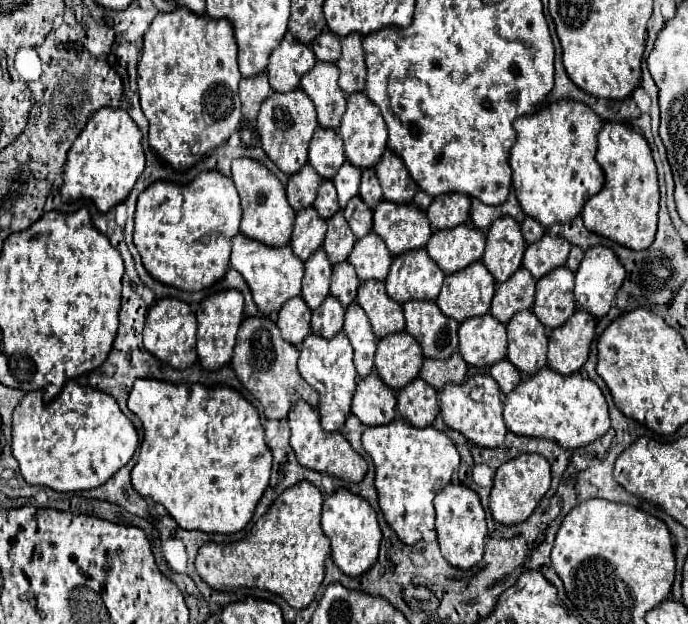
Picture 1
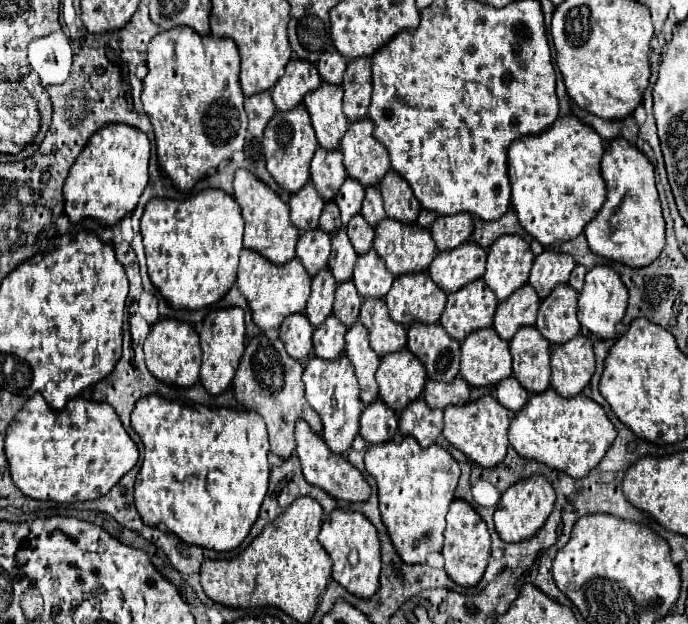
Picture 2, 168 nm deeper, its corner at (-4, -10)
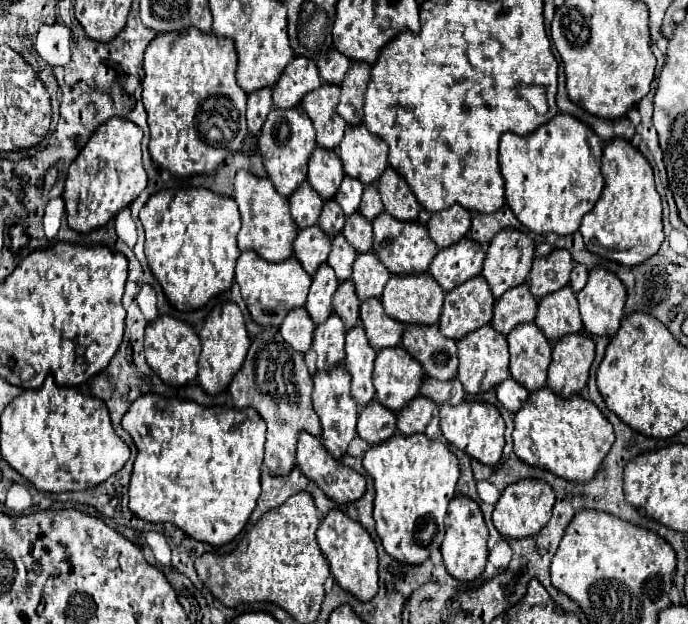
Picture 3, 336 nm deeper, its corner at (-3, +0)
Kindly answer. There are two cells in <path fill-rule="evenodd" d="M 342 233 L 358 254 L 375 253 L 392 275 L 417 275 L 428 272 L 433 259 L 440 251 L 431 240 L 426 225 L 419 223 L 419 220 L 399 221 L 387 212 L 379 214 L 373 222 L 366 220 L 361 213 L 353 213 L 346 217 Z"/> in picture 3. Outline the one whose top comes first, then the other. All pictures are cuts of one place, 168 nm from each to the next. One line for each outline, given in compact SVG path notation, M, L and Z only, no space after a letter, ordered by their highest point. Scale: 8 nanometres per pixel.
M384 212L374 219L372 228L374 233L372 253L377 255L392 275L417 275L428 272L433 259L440 251L431 240L426 225L419 223L419 220L399 221Z
M353 213L346 217L342 233L345 240L358 254L372 252L374 239L372 222L366 220L366 217L362 217L361 213Z

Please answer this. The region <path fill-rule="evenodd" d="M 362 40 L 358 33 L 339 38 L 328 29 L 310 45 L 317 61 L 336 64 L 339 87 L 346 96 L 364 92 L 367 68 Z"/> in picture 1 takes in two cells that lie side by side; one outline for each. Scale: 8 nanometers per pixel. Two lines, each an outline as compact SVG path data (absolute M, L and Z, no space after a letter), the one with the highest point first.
M329 29L310 45L317 61L336 63L341 56L340 38L334 35Z
M358 33L340 38L341 56L336 62L339 69L339 87L345 95L364 92L367 76L363 38Z

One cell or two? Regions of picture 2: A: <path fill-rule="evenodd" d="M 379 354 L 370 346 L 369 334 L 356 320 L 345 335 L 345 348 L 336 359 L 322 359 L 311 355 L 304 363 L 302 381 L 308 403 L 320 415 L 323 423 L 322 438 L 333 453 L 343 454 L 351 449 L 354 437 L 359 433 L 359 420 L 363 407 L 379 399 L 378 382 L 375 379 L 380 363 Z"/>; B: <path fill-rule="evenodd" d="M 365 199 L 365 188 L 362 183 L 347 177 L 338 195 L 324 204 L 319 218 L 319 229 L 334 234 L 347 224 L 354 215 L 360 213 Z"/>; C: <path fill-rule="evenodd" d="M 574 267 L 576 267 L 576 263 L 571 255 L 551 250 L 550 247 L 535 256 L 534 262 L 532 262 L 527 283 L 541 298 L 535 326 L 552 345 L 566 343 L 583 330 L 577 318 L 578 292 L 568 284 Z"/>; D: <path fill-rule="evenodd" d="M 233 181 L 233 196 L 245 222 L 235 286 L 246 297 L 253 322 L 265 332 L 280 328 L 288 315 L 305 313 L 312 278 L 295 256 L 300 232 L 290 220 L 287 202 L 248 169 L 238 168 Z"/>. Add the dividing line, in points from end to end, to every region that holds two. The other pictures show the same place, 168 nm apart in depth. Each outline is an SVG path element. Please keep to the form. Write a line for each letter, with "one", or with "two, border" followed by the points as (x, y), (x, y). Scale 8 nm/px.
A: two, border (345, 351), (357, 380), (359, 398), (365, 404)
B: two, border (333, 199), (340, 212), (340, 224), (342, 227)
C: two, border (567, 284), (558, 284), (541, 300)
D: two, border (243, 248), (252, 248), (276, 264), (286, 262), (295, 256)

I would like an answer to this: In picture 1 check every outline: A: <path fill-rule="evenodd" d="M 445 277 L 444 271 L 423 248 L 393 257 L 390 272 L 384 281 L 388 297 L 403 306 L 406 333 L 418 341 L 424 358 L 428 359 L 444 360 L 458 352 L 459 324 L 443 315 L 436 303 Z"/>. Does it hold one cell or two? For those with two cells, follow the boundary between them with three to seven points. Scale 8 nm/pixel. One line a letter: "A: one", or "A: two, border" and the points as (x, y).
A: two, border (435, 302), (433, 300), (412, 299), (403, 306)

